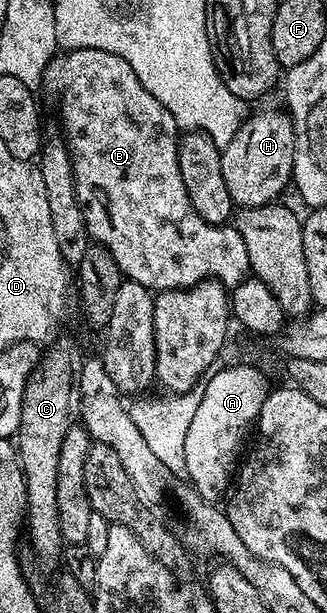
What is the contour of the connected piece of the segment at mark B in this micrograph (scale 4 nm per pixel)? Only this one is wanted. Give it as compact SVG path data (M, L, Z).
M96 48L57 53L44 69L42 86L60 101L62 137L72 157L74 188L86 220L88 237L93 243L105 246L110 256L118 260L118 268L125 279L159 292L184 290L208 279L231 288L249 277L246 240L242 240L235 225L215 226L194 212L178 168L178 127L174 116L142 88L142 80L134 76L134 68L130 68L122 56Z

